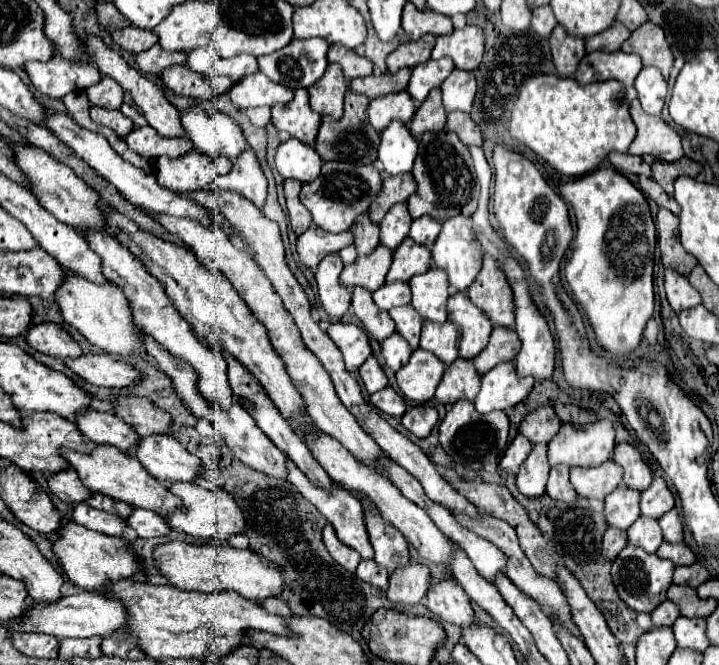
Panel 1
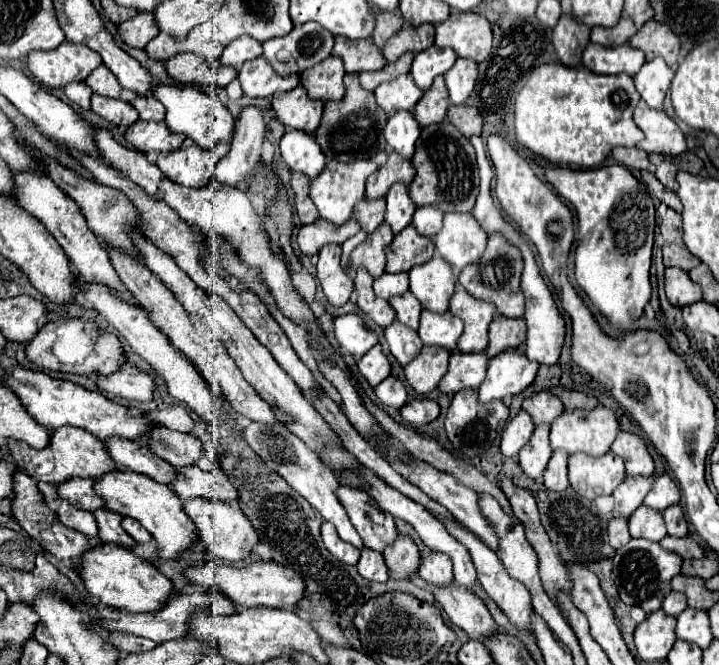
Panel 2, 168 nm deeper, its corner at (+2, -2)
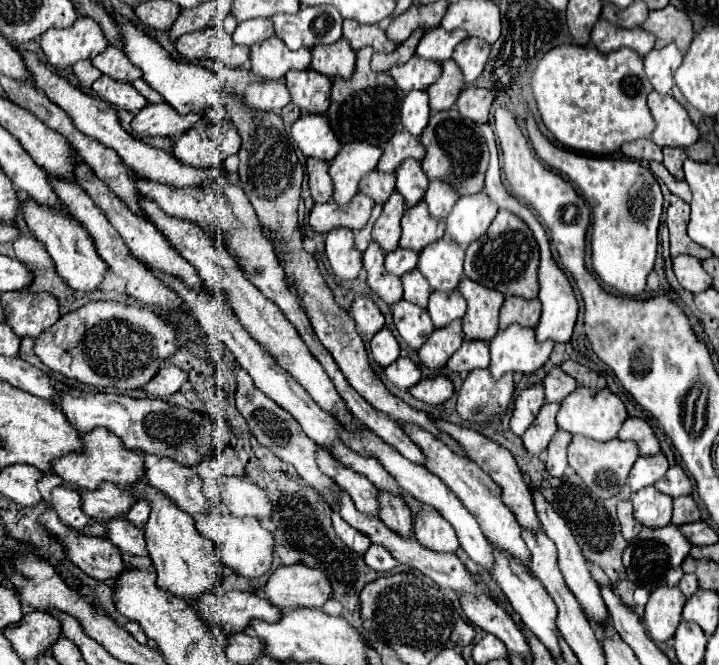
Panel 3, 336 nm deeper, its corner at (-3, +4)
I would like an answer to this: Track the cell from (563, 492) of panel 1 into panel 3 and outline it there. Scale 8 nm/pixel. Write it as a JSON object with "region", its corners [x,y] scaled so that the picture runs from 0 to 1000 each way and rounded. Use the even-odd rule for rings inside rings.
{"region":[[[773,648],[773,654],[768,657],[768,666],[762,669],[762,687],[759,687],[759,705],[768,717],[782,717],[790,693],[787,693],[787,675],[793,666],[796,654],[790,654],[787,648]]]}

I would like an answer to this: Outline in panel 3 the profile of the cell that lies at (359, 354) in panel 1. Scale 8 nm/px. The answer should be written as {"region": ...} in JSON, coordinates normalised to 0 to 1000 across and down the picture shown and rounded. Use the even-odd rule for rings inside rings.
{"region":[[[498,444],[490,465],[487,465],[490,480],[495,483],[498,501],[506,510],[520,507],[531,492],[534,492],[534,474],[526,465],[526,459],[512,447],[512,444]]]}

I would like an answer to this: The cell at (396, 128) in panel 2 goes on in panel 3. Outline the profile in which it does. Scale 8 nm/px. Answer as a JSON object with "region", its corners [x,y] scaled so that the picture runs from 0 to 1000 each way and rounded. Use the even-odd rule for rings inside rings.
{"region":[[[573,137],[565,143],[559,158],[559,188],[576,203],[584,206],[587,194],[595,188],[598,161],[592,137]]]}

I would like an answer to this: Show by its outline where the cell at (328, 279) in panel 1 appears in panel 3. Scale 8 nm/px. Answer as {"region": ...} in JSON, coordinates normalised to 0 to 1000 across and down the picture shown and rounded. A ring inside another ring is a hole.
{"region":[[[467,344],[453,353],[453,383],[470,420],[495,420],[503,405],[503,380],[492,368],[492,350]]]}

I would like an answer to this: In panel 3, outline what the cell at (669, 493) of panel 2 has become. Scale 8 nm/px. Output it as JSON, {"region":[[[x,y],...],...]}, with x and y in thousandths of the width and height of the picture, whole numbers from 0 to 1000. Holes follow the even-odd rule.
{"region":[[[937,699],[926,708],[924,720],[912,726],[912,735],[932,744],[932,747],[946,747],[946,744],[960,744],[962,741],[962,723],[951,711],[946,699]]]}

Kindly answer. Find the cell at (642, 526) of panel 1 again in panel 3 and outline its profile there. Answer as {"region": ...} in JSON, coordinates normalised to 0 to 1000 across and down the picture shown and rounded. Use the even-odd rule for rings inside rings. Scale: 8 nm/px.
{"region":[[[896,732],[896,735],[885,738],[879,744],[879,756],[882,756],[885,783],[898,789],[898,792],[924,792],[935,780],[935,747],[918,741],[912,732]]]}

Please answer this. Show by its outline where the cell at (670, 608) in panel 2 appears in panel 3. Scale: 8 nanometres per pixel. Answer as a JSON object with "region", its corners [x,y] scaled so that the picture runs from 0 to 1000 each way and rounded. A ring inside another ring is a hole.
{"region":[[[954,862],[954,865],[946,871],[943,883],[946,883],[946,889],[949,889],[954,898],[960,898],[960,895],[962,895],[962,892],[971,886],[971,871],[968,871],[968,865]]]}

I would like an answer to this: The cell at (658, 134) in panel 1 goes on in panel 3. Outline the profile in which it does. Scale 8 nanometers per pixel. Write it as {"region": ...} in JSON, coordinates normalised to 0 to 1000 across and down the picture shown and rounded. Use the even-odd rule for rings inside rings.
{"region":[[[907,137],[901,143],[901,161],[912,182],[907,212],[932,215],[929,221],[957,221],[968,215],[971,194],[957,176],[957,167],[935,146]]]}

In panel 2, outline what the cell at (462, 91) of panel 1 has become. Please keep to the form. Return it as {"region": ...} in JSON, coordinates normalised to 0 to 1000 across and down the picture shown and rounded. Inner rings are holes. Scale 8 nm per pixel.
{"region":[[[636,89],[633,98],[619,110],[627,155],[644,158],[655,143],[661,122],[663,122],[663,95],[655,89]]]}

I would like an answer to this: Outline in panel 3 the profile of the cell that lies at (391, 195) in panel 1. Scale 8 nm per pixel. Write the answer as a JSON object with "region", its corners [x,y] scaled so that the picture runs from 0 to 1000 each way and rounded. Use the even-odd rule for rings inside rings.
{"region":[[[559,194],[537,215],[537,224],[534,224],[531,239],[523,254],[531,260],[545,260],[567,236],[587,242],[590,230],[592,227],[590,227],[590,218],[584,215],[584,209],[579,209],[576,203],[567,203],[567,197]]]}

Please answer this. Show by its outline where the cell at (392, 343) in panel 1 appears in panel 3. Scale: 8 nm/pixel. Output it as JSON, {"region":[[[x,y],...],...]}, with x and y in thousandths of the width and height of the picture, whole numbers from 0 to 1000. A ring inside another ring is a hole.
{"region":[[[556,450],[556,456],[551,456],[545,462],[545,471],[548,471],[548,486],[551,486],[551,495],[554,495],[556,507],[573,525],[584,525],[590,519],[590,513],[604,498],[595,465],[579,462],[576,456],[567,456],[567,453]]]}

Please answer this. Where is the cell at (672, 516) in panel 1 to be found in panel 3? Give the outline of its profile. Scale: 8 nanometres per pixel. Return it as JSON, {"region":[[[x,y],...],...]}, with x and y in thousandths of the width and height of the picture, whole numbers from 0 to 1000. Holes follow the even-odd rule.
{"region":[[[960,744],[937,750],[937,774],[935,774],[937,789],[962,786],[962,783],[971,783],[971,780],[974,780],[974,765]]]}

